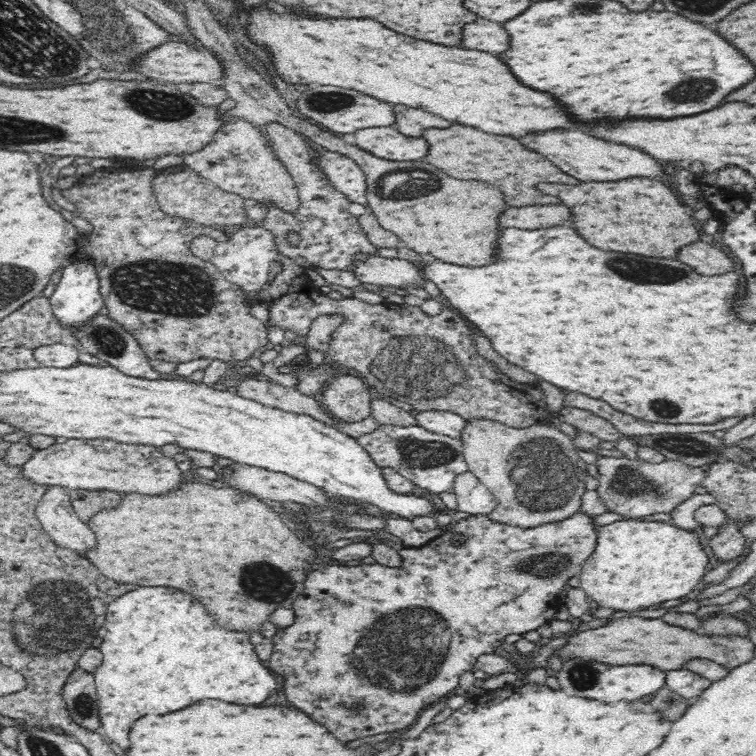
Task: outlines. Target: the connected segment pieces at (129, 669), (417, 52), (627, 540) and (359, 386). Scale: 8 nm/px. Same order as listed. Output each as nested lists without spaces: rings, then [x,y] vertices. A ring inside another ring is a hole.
[[[138,588],[114,600],[108,612],[110,616],[104,626],[106,642],[99,646],[104,654],[104,664],[94,674],[96,703],[106,734],[122,748],[128,748],[130,724],[144,714],[168,714],[188,708],[204,698],[232,704],[260,704],[278,686],[276,676],[258,658],[252,634],[224,630],[214,622],[210,626],[206,622],[204,606],[188,592],[176,588]]]
[[[250,6],[242,8],[248,12],[244,32],[250,42],[262,46],[272,60],[278,77],[286,84],[320,84],[320,86],[340,86],[350,88],[368,96],[378,98],[386,104],[404,104],[410,108],[422,108],[434,112],[446,120],[456,120],[464,126],[474,126],[492,134],[510,134],[518,136],[520,132],[532,132],[532,128],[556,128],[556,126],[574,126],[556,112],[556,104],[540,92],[528,92],[520,88],[516,78],[504,64],[486,52],[464,50],[464,48],[446,48],[440,44],[430,44],[426,40],[416,40],[394,32],[374,18],[318,18],[310,12],[274,12],[268,6]]]
[[[625,519],[596,528],[596,546],[578,577],[582,590],[600,606],[618,611],[634,611],[686,596],[702,580],[707,563],[708,556],[693,529],[680,528],[671,521]]]
[[[334,376],[321,393],[324,407],[346,425],[359,423],[370,417],[370,398],[374,392],[358,377]]]

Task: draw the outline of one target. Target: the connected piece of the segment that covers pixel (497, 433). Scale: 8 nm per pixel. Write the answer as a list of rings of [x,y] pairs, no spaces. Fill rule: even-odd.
[[[469,417],[459,437],[463,442],[463,456],[470,472],[479,479],[497,499],[496,508],[487,518],[496,523],[504,523],[522,528],[536,528],[548,522],[555,523],[572,518],[579,512],[580,494],[585,491],[581,460],[573,440],[559,429],[549,424],[514,428],[488,417]]]

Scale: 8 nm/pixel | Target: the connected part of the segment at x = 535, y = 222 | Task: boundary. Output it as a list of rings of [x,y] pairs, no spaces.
[[[548,204],[548,206],[524,206],[524,208],[506,208],[498,218],[496,222],[504,228],[548,228],[552,224],[564,224],[564,226],[572,226],[568,224],[568,208],[560,206],[560,204]]]

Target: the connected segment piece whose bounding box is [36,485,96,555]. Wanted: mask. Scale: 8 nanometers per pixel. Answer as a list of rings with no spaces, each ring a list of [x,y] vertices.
[[[49,485],[36,507],[36,515],[46,532],[64,548],[71,548],[80,555],[96,538],[87,522],[76,513],[68,489],[60,485]]]

